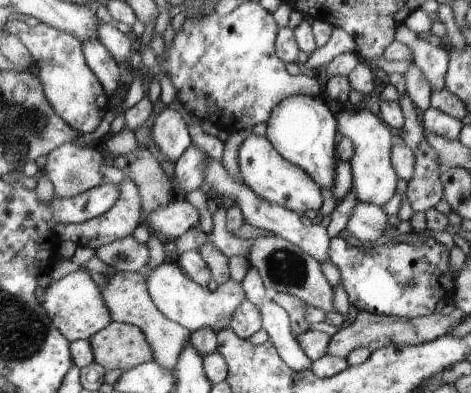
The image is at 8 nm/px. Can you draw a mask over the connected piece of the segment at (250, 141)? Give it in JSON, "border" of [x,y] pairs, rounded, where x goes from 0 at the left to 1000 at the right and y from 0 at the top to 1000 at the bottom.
{"border":[[[531,336],[505,379],[505,420],[516,463],[556,506],[626,537],[639,550],[654,534],[675,542],[684,527],[682,476],[643,430],[607,410],[577,374],[565,346]]]}

